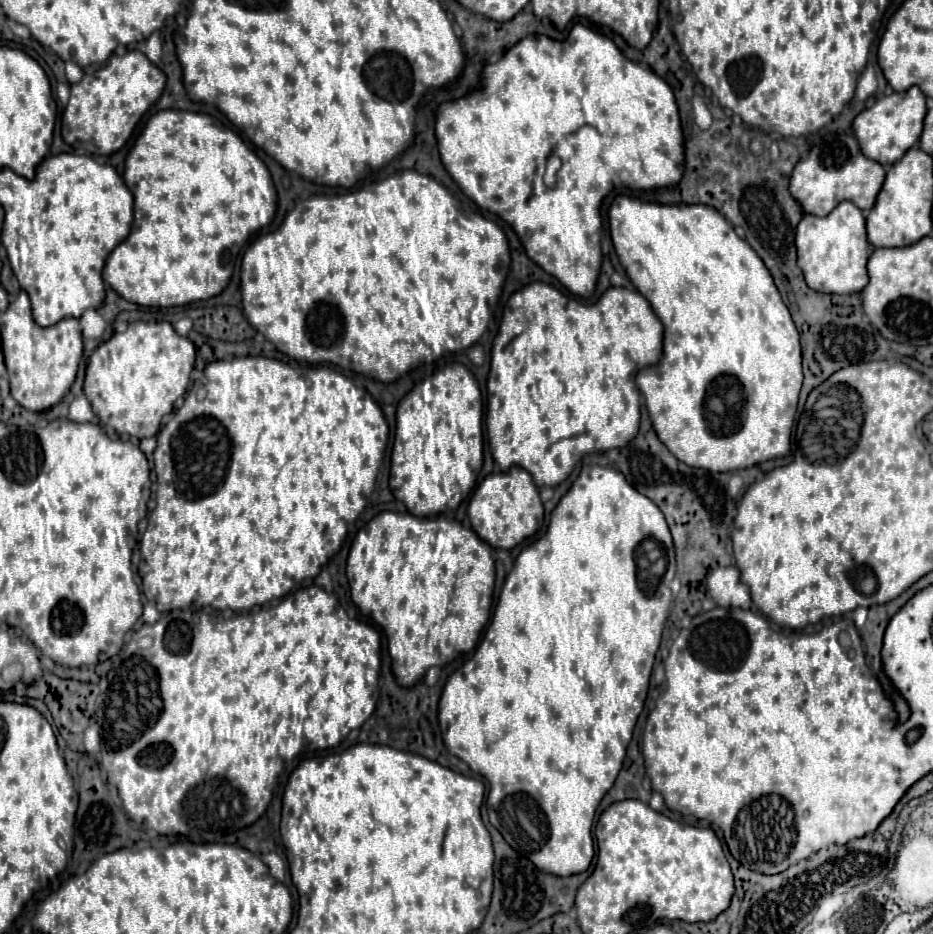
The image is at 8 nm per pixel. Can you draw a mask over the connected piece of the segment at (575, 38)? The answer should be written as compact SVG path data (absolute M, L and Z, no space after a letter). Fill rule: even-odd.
M574 24L564 40L552 40L544 34L530 34L516 42L510 50L502 54L502 58L496 64L486 64L482 70L482 90L470 90L466 96L458 100L450 100L438 106L436 110L436 140L438 140L438 150L440 150L440 160L448 174L454 178L454 182L462 188L462 192L474 200L480 208L490 210L498 214L502 220L506 220L518 238L522 240L522 246L540 268L544 268L548 274L556 276L572 294L576 296L590 296L596 286L596 278L600 272L600 262L602 262L602 252L600 252L600 228L602 228L602 218L600 218L600 204L602 198L616 186L626 186L626 188L636 188L636 190L652 190L654 186L670 186L670 182L678 182L678 174L682 174L682 128L680 128L680 116L678 116L678 106L674 100L674 94L670 86L652 70L630 62L622 52L616 48L616 44L586 28L584 24ZM550 154L556 154L562 160L562 166L556 174L556 184L554 188L544 186L544 166L546 158Z

